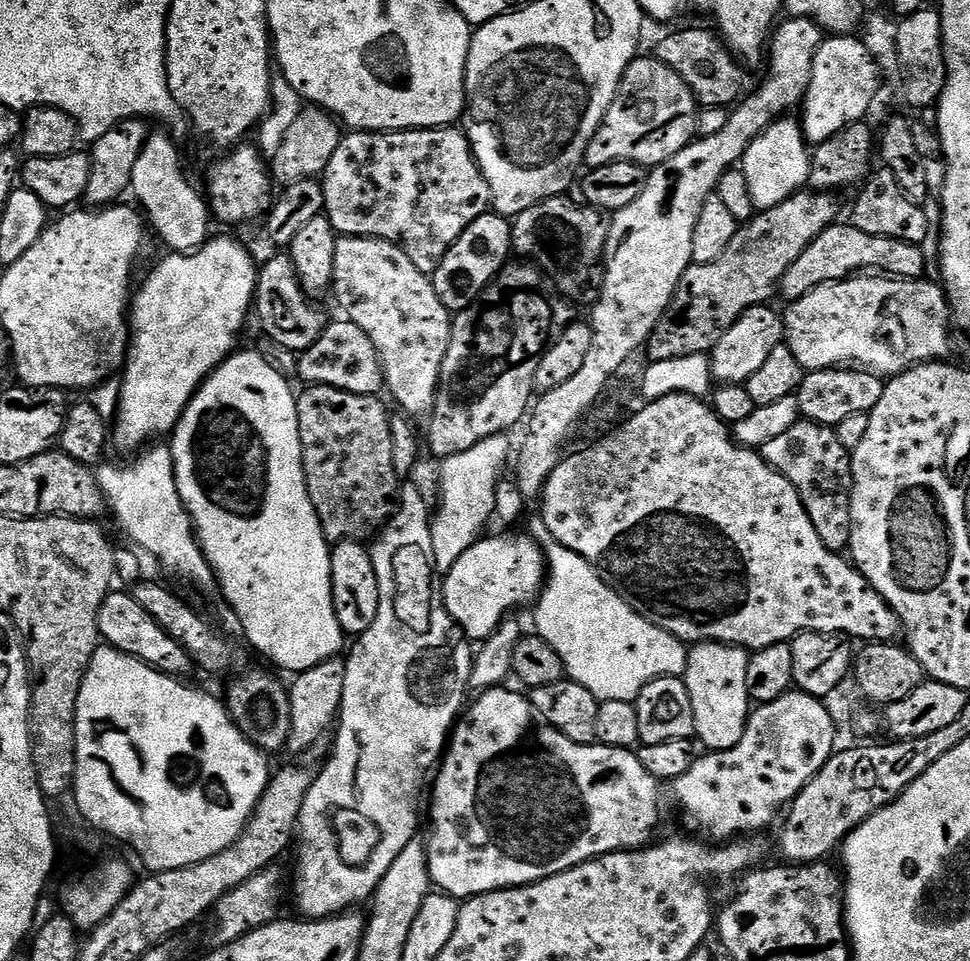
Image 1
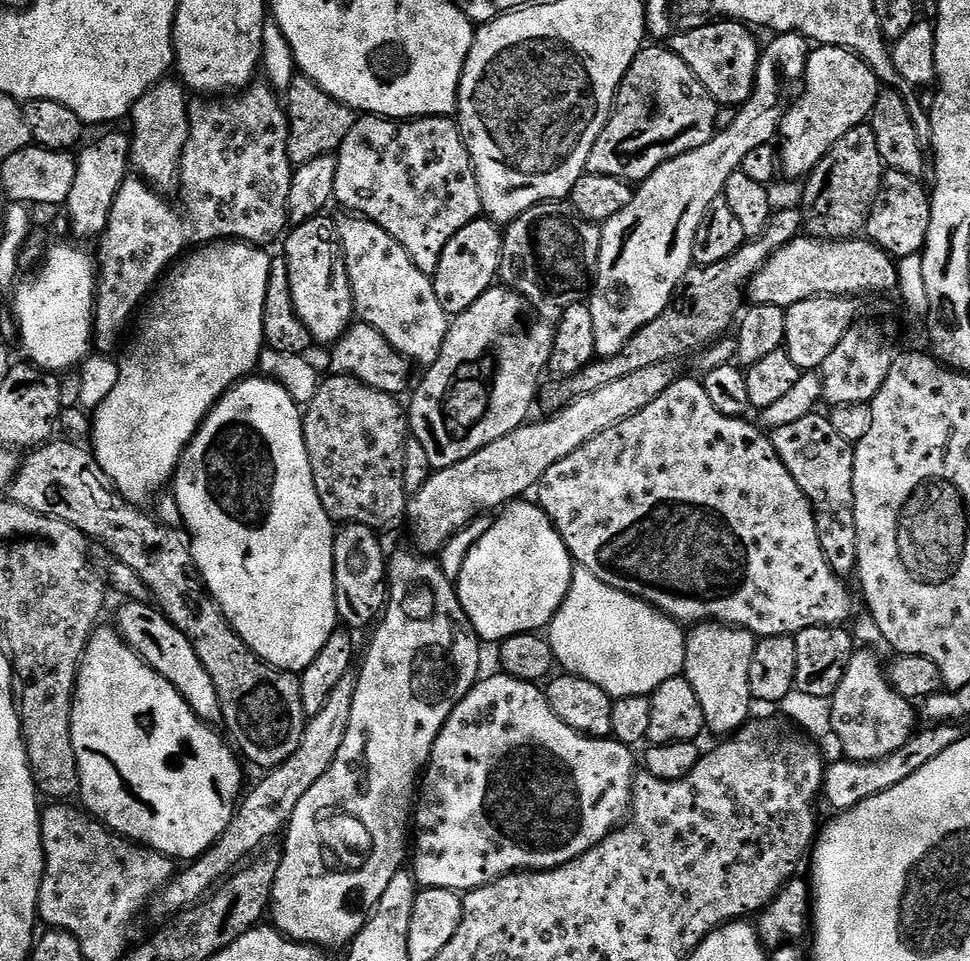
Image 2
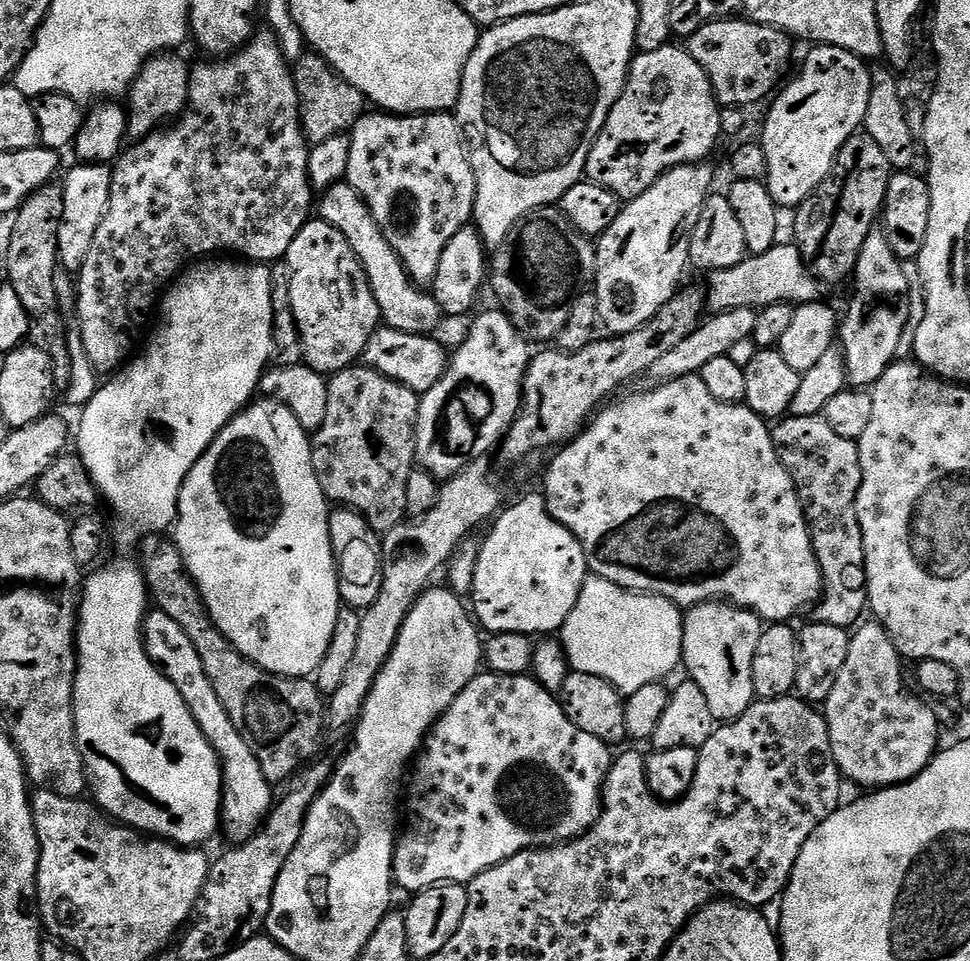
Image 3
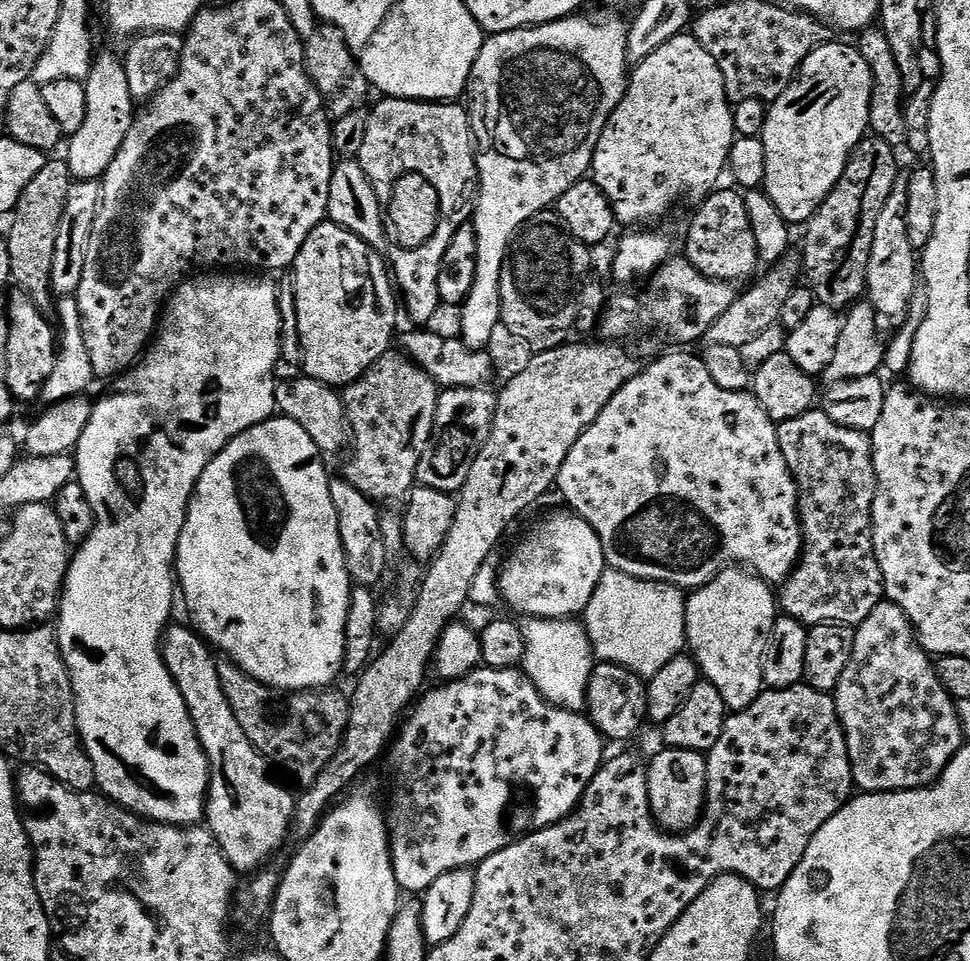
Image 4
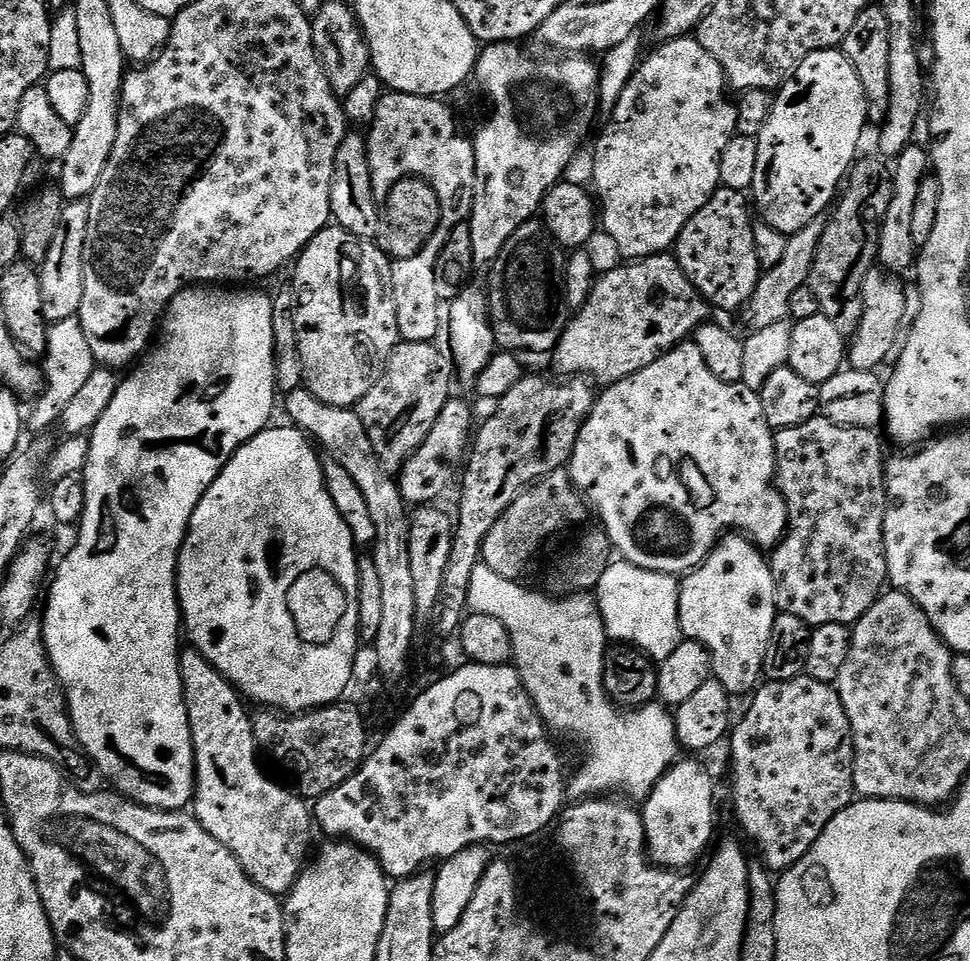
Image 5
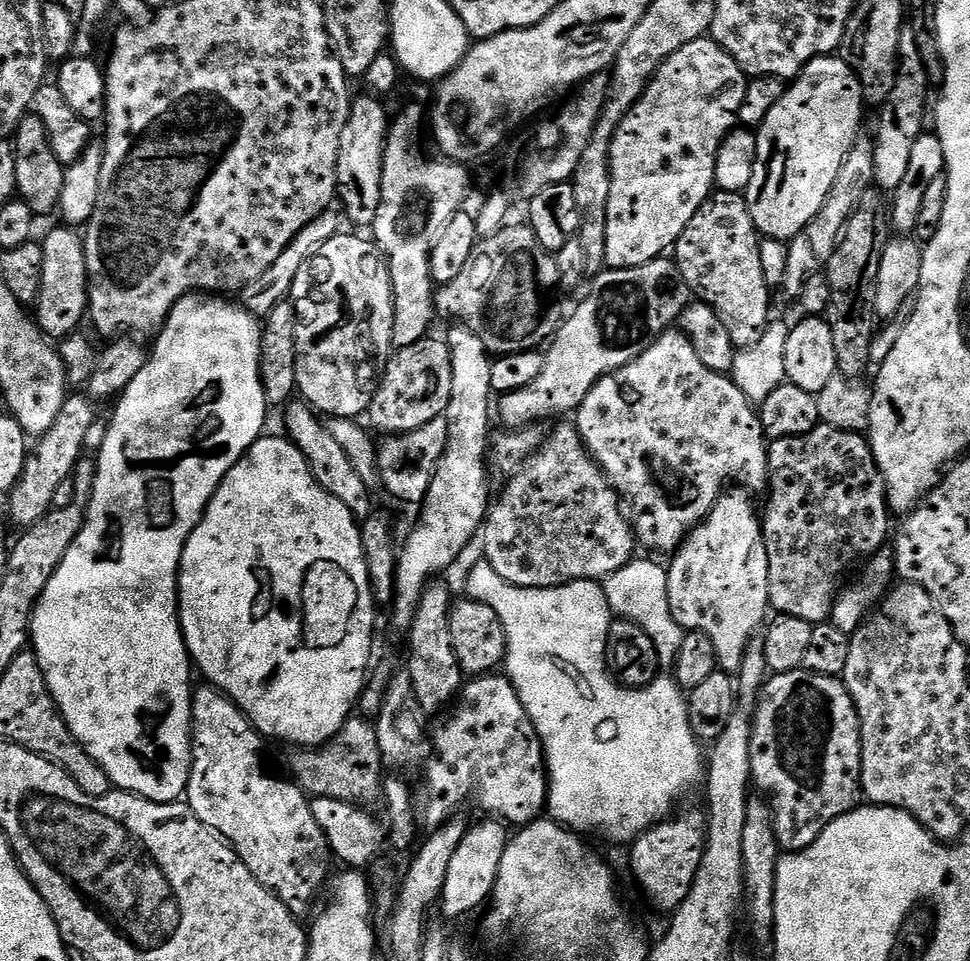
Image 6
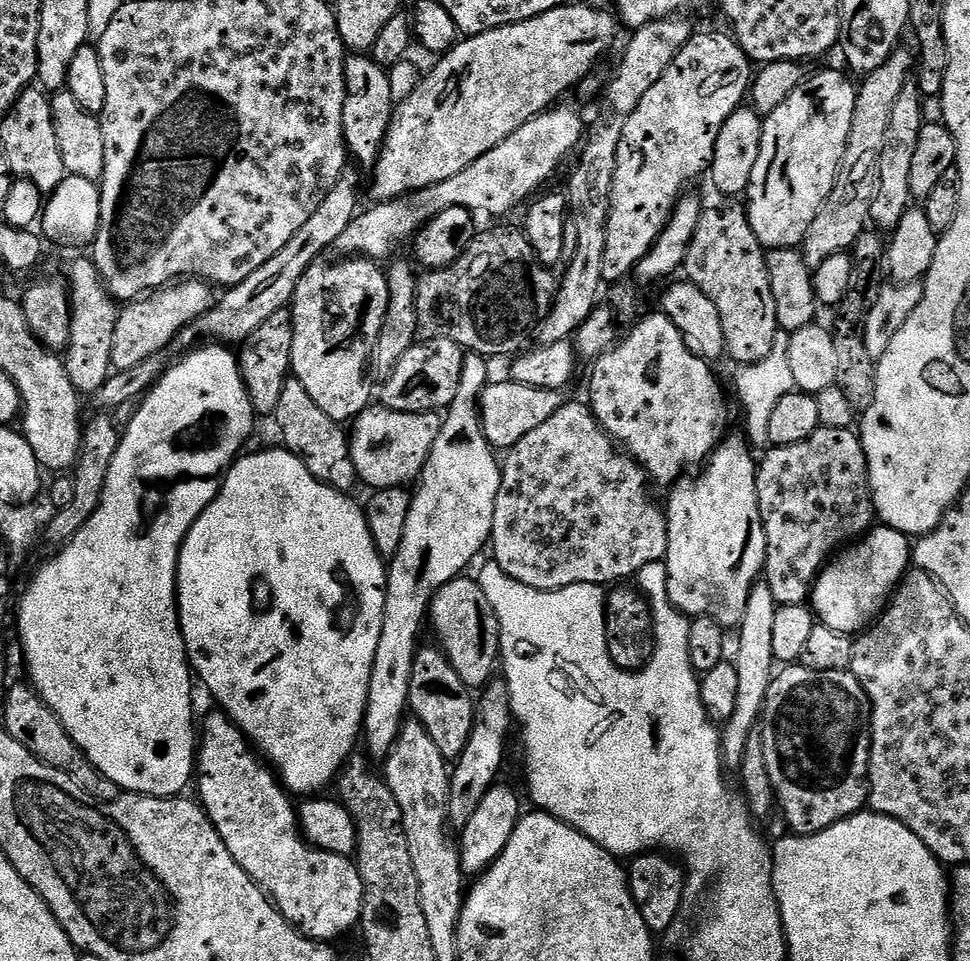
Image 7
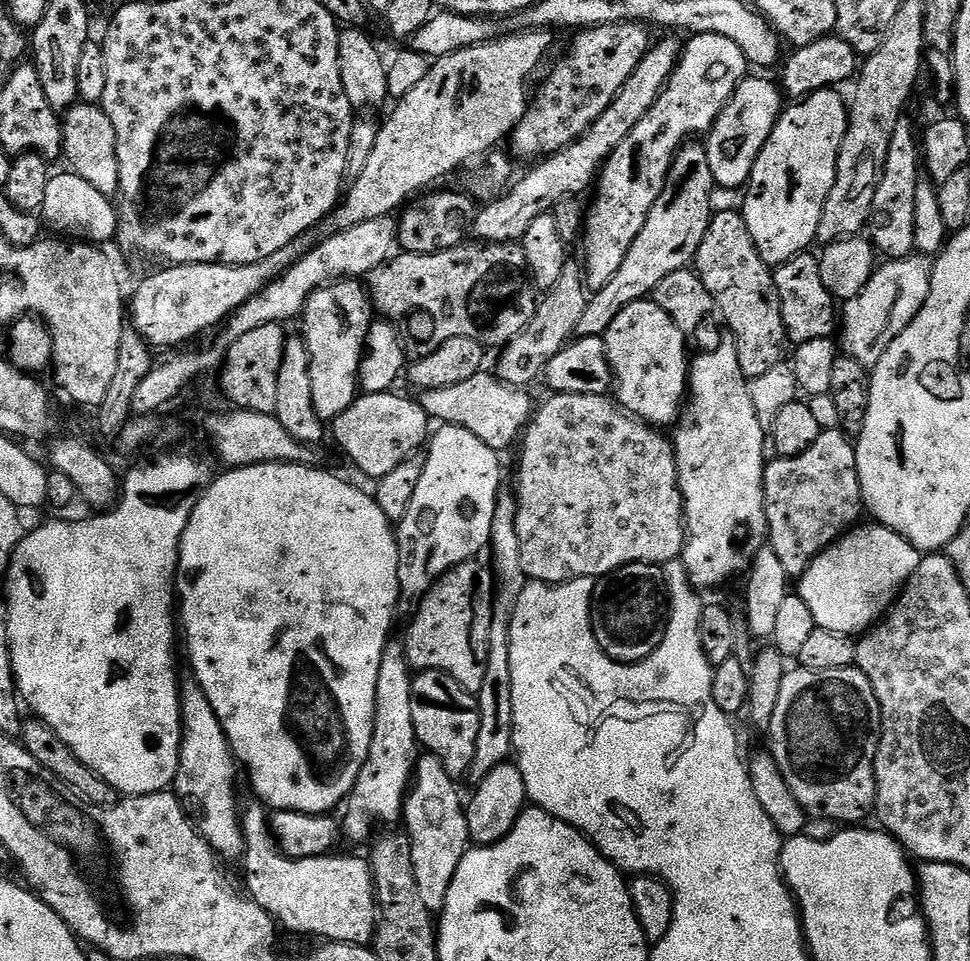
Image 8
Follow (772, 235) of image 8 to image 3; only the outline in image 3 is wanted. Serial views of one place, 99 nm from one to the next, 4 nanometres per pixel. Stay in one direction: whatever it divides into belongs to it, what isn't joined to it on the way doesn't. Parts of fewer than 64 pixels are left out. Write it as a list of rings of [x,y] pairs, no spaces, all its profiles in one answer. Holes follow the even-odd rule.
[[[817,45],[811,50],[800,76],[794,77],[792,81],[789,79],[779,89],[778,95],[771,101],[772,109],[764,120],[762,147],[768,167],[766,183],[776,205],[784,210],[799,208],[802,201],[816,192],[819,184],[830,174],[838,150],[842,150],[842,146],[855,132],[861,131],[866,118],[866,106],[870,106],[872,73],[863,57],[828,45]]]

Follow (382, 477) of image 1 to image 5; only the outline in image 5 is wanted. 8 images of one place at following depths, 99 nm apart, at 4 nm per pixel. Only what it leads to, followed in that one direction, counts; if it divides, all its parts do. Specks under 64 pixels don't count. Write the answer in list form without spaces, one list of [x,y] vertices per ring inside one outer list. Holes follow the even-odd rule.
[[[432,342],[397,344],[378,382],[374,382],[370,394],[359,402],[362,426],[366,426],[366,434],[370,434],[376,457],[386,472],[399,473],[405,462],[416,453],[418,446],[426,442],[430,430],[434,430],[434,422],[438,422],[438,414],[442,414],[453,395],[454,365],[436,346]]]

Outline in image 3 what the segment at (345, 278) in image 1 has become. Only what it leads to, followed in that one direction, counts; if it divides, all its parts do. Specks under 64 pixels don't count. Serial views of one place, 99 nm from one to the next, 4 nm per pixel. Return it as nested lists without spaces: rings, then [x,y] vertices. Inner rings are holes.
[[[346,182],[333,185],[323,193],[324,201],[319,201],[318,216],[330,226],[334,226],[350,242],[354,254],[364,267],[366,278],[370,282],[370,290],[374,294],[374,302],[378,302],[381,321],[394,330],[402,330],[406,334],[427,336],[435,333],[435,328],[442,321],[440,307],[425,289],[418,287],[408,279],[408,272],[398,258],[396,251],[391,248],[384,237],[384,229],[374,222],[372,211],[368,204]]]

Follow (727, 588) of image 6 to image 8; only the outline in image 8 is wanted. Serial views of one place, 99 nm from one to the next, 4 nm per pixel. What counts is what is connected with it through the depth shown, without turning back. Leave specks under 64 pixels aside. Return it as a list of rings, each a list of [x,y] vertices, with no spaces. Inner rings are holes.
[[[724,338],[724,341],[717,346],[716,352],[704,352],[700,357],[691,361],[688,370],[688,391],[690,395],[686,400],[686,407],[682,412],[682,419],[675,429],[674,447],[676,449],[676,465],[678,466],[678,480],[680,482],[680,493],[684,499],[684,527],[686,529],[686,539],[682,553],[682,563],[688,572],[688,580],[693,589],[716,588],[719,584],[724,584],[727,580],[732,580],[736,575],[747,573],[752,566],[753,558],[766,546],[768,539],[768,523],[766,522],[766,506],[764,505],[764,466],[762,456],[763,444],[766,441],[766,432],[762,428],[762,423],[758,418],[758,410],[755,409],[754,402],[751,401],[749,392],[749,381],[744,379],[742,370],[738,366],[738,354],[736,353],[736,343],[731,338]]]

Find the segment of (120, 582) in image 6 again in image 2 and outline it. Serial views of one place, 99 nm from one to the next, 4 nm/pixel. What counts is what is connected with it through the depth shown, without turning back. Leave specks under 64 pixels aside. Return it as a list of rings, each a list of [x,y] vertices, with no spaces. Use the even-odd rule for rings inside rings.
[[[234,240],[205,244],[189,251],[151,293],[143,309],[144,317],[143,312],[139,317],[140,329],[124,360],[119,361],[116,385],[95,409],[90,424],[91,451],[102,466],[104,479],[125,500],[132,502],[144,500],[147,496],[155,497],[161,491],[159,488],[175,477],[182,454],[201,422],[208,417],[208,411],[232,385],[245,379],[259,365],[260,353],[266,347],[266,282],[273,261],[273,257],[264,251],[263,247]],[[97,627],[88,640],[88,649],[83,654],[80,672],[76,676],[76,694],[72,697],[72,741],[80,775],[79,799],[84,799],[83,807],[89,816],[96,817],[116,835],[142,844],[145,848],[153,848],[155,852],[161,852],[163,856],[169,857],[173,861],[191,862],[208,851],[232,821],[232,816],[235,814],[238,801],[242,796],[242,789],[245,787],[244,772],[240,769],[241,761],[238,759],[233,745],[223,735],[220,737],[215,732],[217,729],[213,725],[205,724],[203,720],[196,717],[194,710],[190,710],[190,706],[186,706],[182,694],[178,694],[178,690],[174,686],[170,686],[170,682],[166,682],[166,678],[162,678],[137,654],[124,641],[115,627],[104,627]]]

